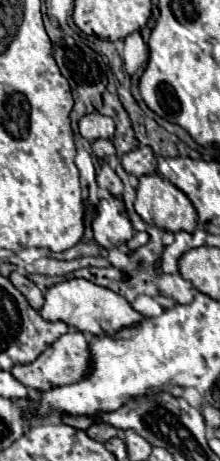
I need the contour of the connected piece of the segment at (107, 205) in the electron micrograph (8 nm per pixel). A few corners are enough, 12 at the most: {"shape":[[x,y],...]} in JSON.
{"shape":[[122,198],[98,202],[92,230],[102,248],[134,236]]}

